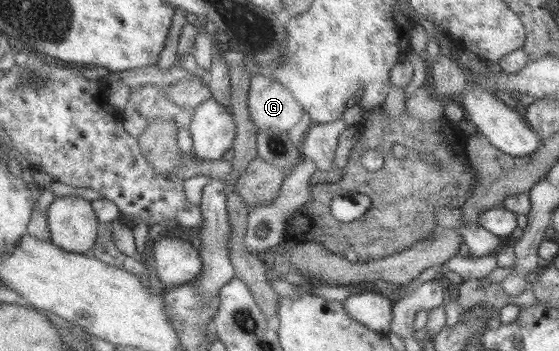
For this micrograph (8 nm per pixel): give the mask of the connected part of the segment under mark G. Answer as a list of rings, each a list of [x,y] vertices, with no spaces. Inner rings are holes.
[[[255,74],[249,89],[250,116],[259,130],[294,130],[304,117],[304,107],[294,94],[269,74]]]

